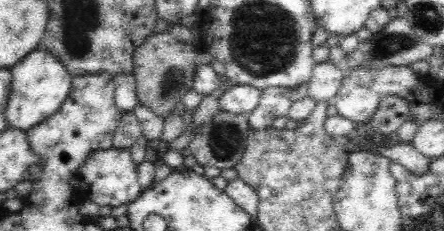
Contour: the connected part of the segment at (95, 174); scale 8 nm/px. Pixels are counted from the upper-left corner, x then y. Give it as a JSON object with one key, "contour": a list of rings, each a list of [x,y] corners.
{"contour":[[[112,145],[107,149],[93,151],[83,165],[76,170],[76,177],[79,178],[81,183],[80,190],[85,189],[88,200],[101,207],[110,206],[114,208],[131,204],[143,193],[138,182],[136,165],[133,162],[131,148],[117,148]]]}

